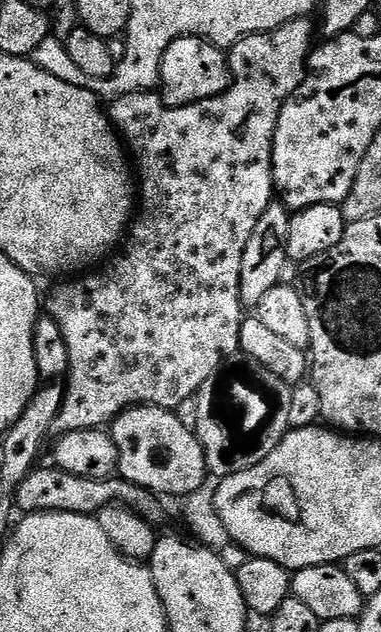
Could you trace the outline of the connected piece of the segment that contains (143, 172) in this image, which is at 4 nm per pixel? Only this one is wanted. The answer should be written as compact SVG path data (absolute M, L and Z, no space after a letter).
M307 17L288 21L275 31L262 31L258 35L244 35L238 43L229 48L230 86L216 97L208 97L204 101L196 101L192 105L183 107L167 107L162 101L161 94L154 91L137 91L117 96L111 102L114 104L108 107L110 121L124 136L129 154L136 164L136 179L141 191L140 206L137 208L136 218L129 228L128 238L121 248L122 256L106 272L95 270L93 273L86 273L81 277L59 282L62 284L50 295L49 318L54 319L60 325L70 354L70 369L64 383L62 408L54 422L54 431L59 436L63 437L69 431L96 431L105 428L107 425L113 424L114 420L119 415L123 415L130 407L145 405L178 409L181 403L188 402L210 378L211 382L223 370L222 362L229 355L237 356L239 354L240 329L244 318L244 304L240 297L240 265L244 261L244 249L248 245L248 239L252 237L252 231L256 229L256 223L260 221L260 217L264 217L264 211L276 199L274 166L272 165L276 125L280 117L280 109L286 104L286 98L306 79L308 60L312 44L315 42L315 40L313 41L314 31L316 35L315 20Z

